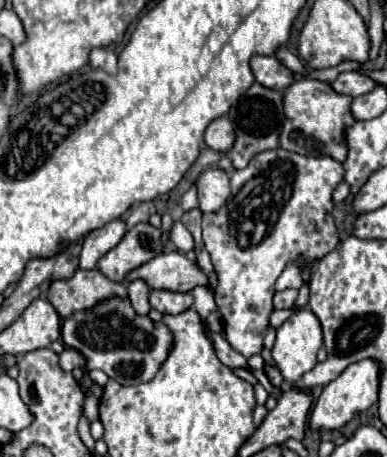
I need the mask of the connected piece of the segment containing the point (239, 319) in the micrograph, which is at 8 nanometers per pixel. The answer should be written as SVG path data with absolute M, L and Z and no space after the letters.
M275 148L253 156L247 168L235 170L231 174L231 194L223 208L215 214L203 214L203 244L211 256L213 268L219 278L215 302L225 322L227 342L245 358L259 354L263 348L269 314L273 312L273 284L287 268L287 264L297 262L303 282L309 282L313 264L339 244L337 226L331 216L331 192L341 180L343 166L341 162L331 160L331 156L299 156L295 152Z

